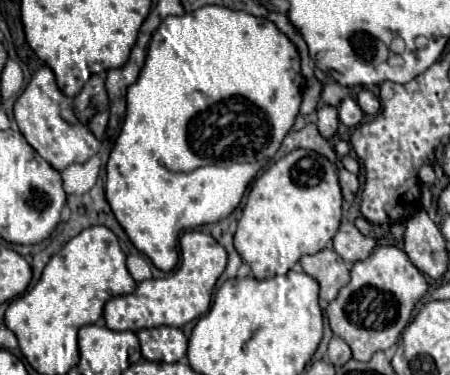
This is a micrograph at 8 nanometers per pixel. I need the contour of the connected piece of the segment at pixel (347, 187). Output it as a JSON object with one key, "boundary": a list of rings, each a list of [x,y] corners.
{"boundary":[[[341,169],[337,175],[339,175],[339,185],[341,185],[341,191],[343,191],[343,199],[347,203],[353,203],[355,195],[357,195],[357,189],[359,189],[357,177],[353,173],[349,173],[347,169]]]}

